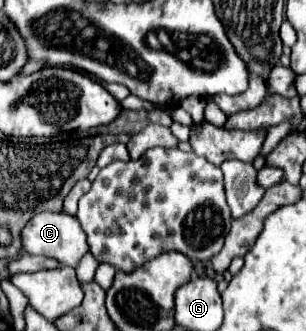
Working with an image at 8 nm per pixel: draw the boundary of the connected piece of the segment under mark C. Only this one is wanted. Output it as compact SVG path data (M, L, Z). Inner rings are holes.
M52 211L36 213L26 223L20 237L22 237L22 251L24 253L52 257L52 259L56 259L56 261L60 261L62 265L68 265L68 267L76 267L80 263L80 259L84 257L84 253L88 251L86 233L80 227L80 221L76 217L64 213L64 211L60 211L60 213L52 213Z

